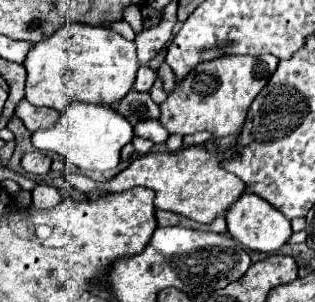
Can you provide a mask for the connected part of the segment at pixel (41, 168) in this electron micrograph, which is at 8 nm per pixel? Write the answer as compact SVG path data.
M28 152L24 154L22 158L22 168L28 172L28 174L36 174L36 176L46 176L50 172L50 164L52 160L42 154L42 152Z

